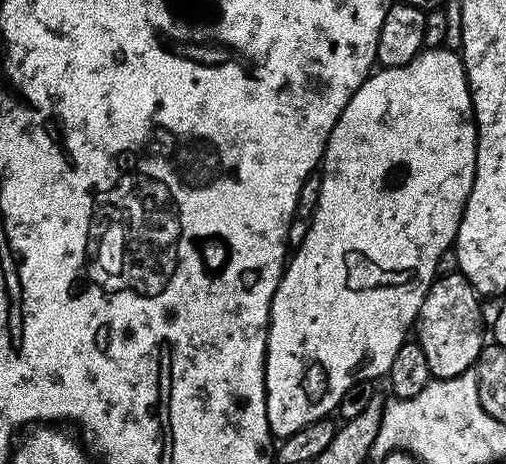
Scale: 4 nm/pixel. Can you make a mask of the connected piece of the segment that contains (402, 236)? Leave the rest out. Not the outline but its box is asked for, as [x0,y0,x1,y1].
[265,48,477,440]

